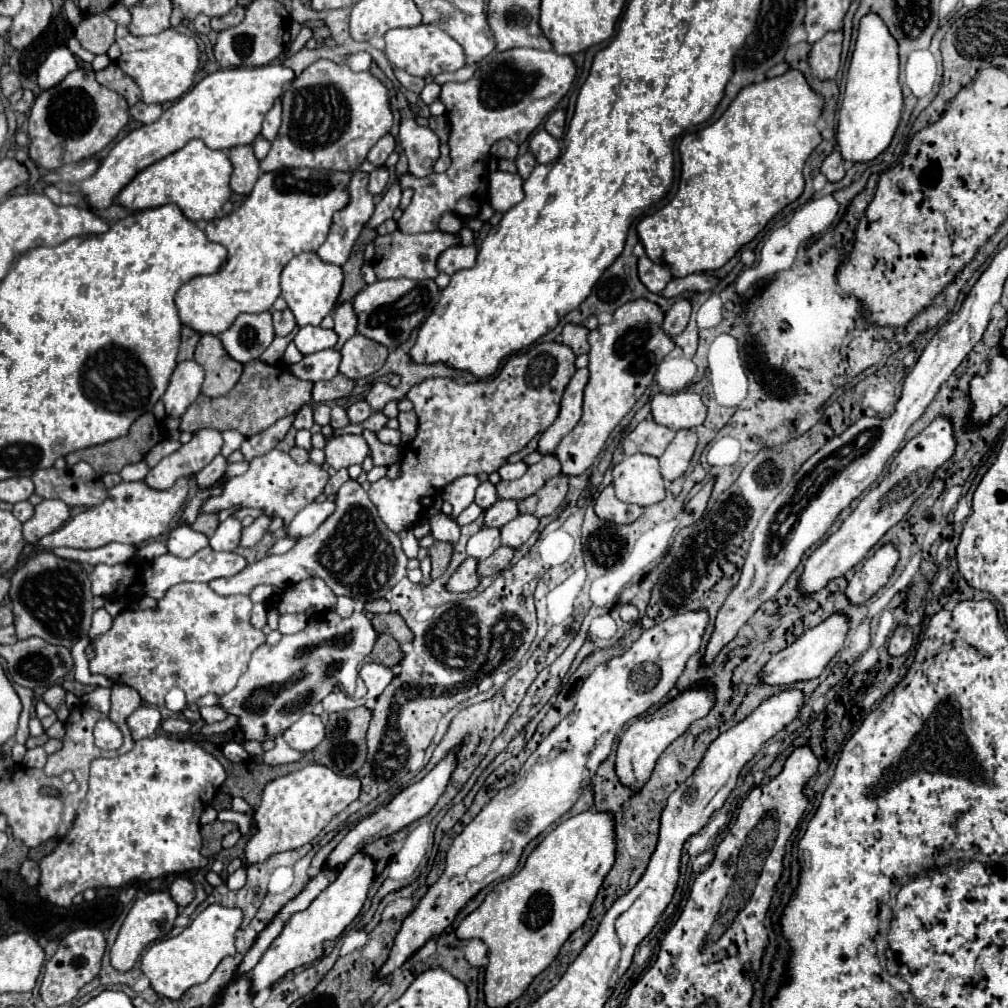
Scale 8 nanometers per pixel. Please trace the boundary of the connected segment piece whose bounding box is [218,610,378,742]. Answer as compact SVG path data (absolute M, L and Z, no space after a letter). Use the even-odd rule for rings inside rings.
M332 610L318 612L302 632L282 636L276 646L258 646L246 674L232 692L220 696L218 706L238 718L244 740L274 740L302 714L312 712L338 684L348 696L354 696L358 666L372 652L376 638L378 634L364 612L354 612L350 618L340 618Z

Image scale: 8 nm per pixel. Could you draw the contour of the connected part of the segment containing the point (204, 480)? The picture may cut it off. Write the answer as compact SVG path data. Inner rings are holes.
M218 454L206 468L202 468L198 474L196 474L196 480L198 480L198 486L200 488L208 488L212 486L226 470L226 458L222 454Z

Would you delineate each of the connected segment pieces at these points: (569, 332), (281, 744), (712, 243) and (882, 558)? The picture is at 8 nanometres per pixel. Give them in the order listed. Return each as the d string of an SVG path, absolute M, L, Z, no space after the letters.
M566 324L562 330L562 344L570 346L572 352L576 356L580 354L588 354L590 346L588 346L588 328L578 326L578 324Z
M278 736L274 742L276 742L276 746L274 746L272 750L264 752L264 764L272 764L272 766L274 766L274 762L296 762L296 760L300 760L300 758L304 756L304 754L292 750L292 748L284 742L282 736Z
M788 70L778 78L742 88L720 120L686 134L678 148L682 158L682 174L676 196L670 200L670 204L656 214L642 218L636 226L646 256L656 264L668 266L674 280L694 272L714 272L734 258L748 242L756 238L758 232L764 230L776 212L804 192L804 162L822 140L816 128L822 106L824 100L812 92L802 72Z
M884 544L876 550L874 556L870 556L860 570L852 576L846 588L846 596L850 602L860 604L866 602L872 594L876 594L882 586L886 586L888 578L892 576L896 564L898 564L898 550L894 544Z

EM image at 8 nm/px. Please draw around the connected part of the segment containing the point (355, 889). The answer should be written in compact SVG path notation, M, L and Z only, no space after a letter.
M364 852L354 854L346 862L346 866L338 874L338 878L326 890L322 890L318 894L318 898L306 910L290 916L290 920L286 922L286 926L282 928L278 938L270 944L270 948L264 952L260 962L250 972L252 992L260 992L260 990L272 986L274 982L284 978L294 968L312 964L314 960L318 960L322 956L322 952L324 952L322 944L326 940L336 940L344 932L344 928L360 914L360 910L366 902L370 884L374 880L374 868L376 868L376 862L370 854L364 854Z

